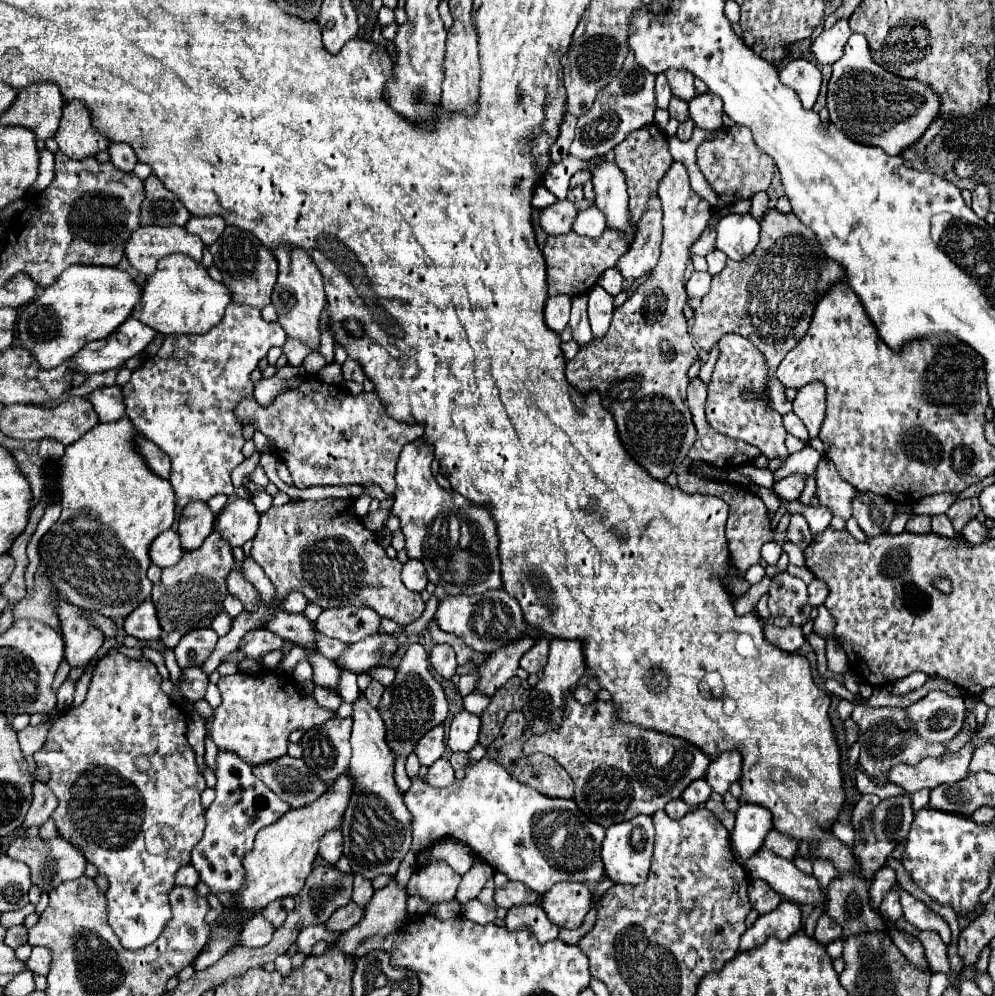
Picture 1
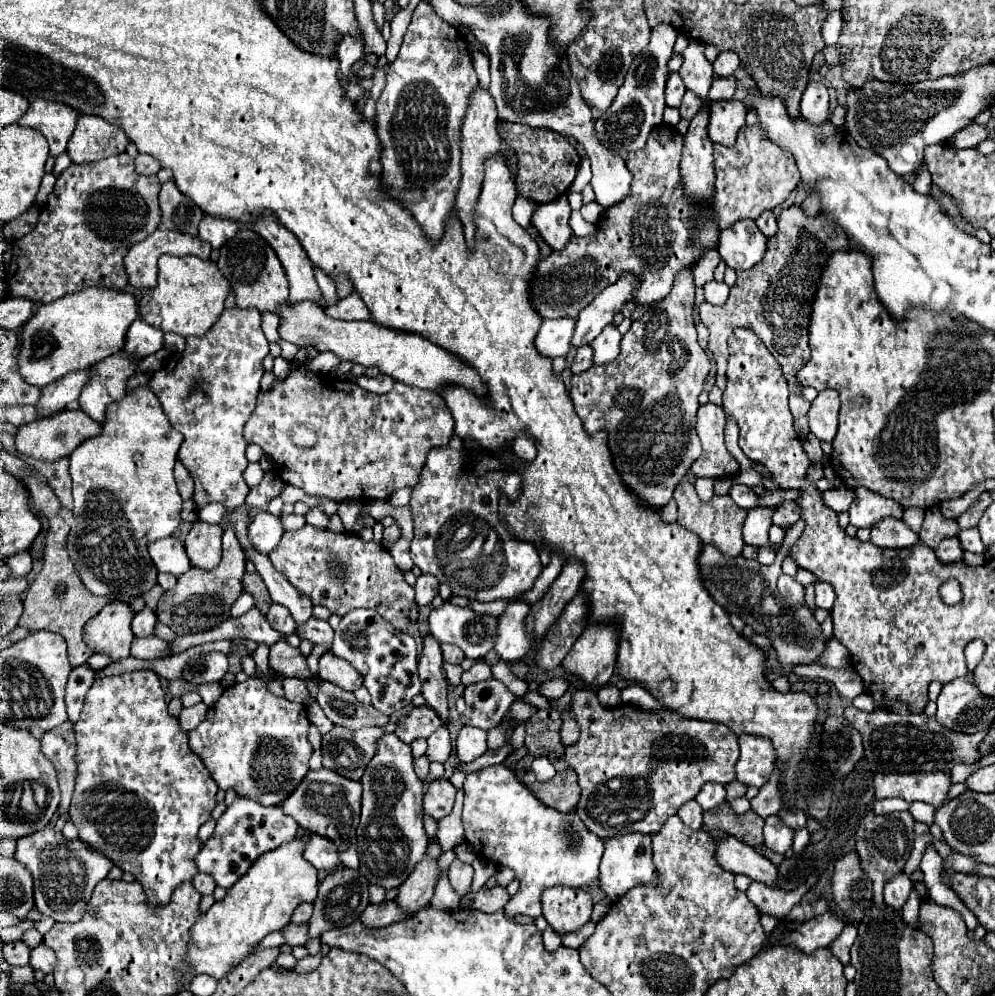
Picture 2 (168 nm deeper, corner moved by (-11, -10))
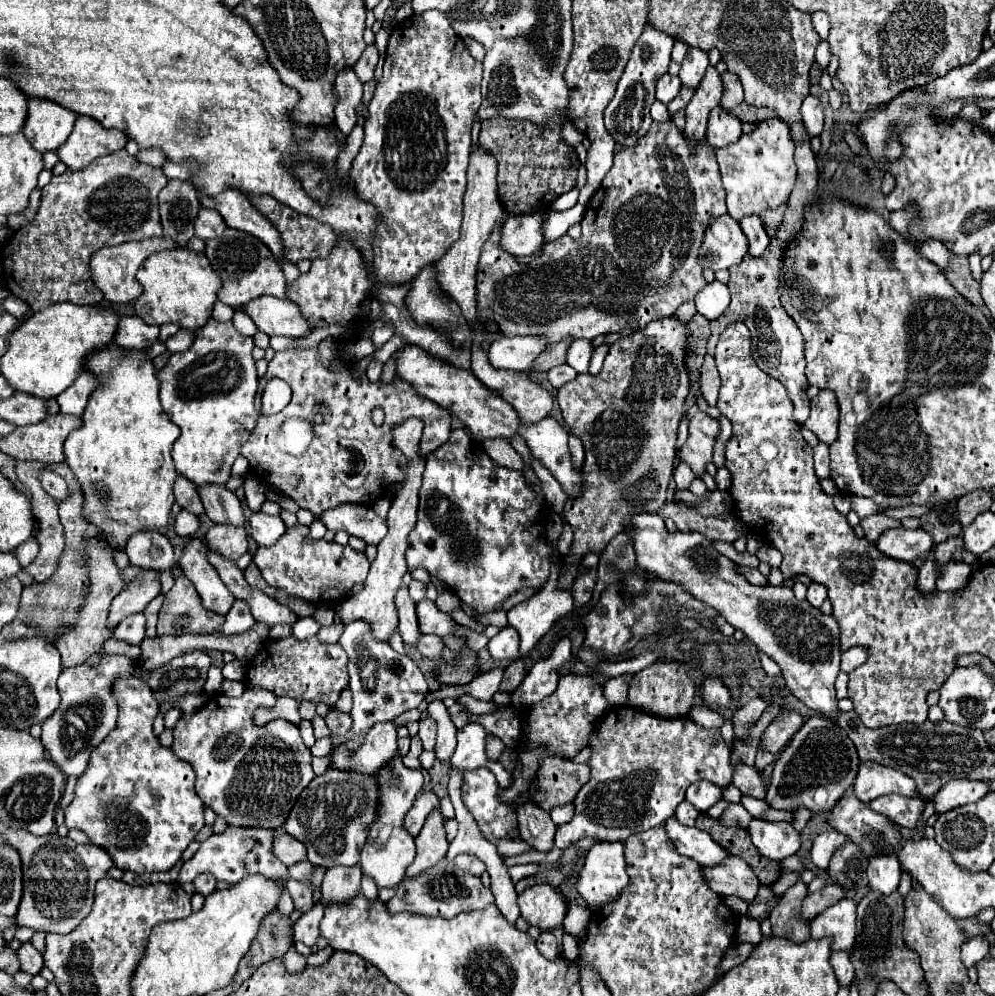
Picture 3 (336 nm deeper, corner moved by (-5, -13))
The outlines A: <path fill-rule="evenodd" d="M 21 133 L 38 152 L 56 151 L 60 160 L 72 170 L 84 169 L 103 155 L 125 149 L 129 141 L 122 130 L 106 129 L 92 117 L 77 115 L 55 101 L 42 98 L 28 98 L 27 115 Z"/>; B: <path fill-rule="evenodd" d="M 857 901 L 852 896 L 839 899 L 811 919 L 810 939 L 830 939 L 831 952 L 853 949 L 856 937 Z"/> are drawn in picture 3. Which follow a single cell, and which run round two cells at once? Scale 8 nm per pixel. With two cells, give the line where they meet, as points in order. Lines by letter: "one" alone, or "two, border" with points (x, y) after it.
A: two, border (77, 115), (67, 138), (56, 151)
B: one

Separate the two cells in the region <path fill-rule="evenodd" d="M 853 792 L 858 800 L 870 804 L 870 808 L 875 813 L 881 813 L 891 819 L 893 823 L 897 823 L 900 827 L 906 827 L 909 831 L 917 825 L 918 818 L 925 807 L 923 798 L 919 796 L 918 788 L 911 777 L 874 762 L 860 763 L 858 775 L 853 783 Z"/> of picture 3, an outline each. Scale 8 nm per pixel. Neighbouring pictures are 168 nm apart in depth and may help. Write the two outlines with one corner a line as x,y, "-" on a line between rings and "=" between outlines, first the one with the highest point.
874,762
860,763
858,775
856,775
853,783
853,792
858,800
867,804
883,795
919,796
918,788
911,777
=
898,794
883,795
870,801
869,804
875,813
881,813
893,823
906,827
909,831
917,825
918,818
925,807
921,796
903,797

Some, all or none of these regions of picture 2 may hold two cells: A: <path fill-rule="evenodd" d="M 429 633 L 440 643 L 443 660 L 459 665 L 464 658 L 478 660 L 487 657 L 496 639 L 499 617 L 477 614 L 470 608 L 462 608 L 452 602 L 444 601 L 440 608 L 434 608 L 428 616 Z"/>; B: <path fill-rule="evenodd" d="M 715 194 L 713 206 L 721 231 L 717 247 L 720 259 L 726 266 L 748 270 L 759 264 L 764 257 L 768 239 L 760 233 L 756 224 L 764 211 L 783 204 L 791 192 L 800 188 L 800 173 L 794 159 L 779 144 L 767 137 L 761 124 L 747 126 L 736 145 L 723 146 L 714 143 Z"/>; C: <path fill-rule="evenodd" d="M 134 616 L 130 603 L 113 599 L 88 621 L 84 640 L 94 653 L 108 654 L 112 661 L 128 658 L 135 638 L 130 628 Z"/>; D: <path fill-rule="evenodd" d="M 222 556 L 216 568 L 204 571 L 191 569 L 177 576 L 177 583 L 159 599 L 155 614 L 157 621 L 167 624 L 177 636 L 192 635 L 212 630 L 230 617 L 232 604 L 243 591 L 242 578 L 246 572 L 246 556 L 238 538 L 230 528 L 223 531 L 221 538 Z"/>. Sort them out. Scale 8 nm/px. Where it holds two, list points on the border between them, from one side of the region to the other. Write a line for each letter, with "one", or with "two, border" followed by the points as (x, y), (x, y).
A: two, border (441, 645), (443, 643), (454, 643), (463, 652), (465, 657)
B: two, border (755, 221), (751, 218), (741, 218), (721, 229)
C: one
D: one

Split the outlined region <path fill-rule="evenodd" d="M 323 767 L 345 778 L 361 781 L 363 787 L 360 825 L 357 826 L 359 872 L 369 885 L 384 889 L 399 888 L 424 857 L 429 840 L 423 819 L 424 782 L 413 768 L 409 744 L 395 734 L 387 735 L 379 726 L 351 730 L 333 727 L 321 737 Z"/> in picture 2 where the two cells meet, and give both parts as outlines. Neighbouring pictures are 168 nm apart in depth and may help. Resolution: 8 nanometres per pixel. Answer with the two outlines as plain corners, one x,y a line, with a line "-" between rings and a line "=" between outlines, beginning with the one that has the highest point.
379,726
358,730
333,727
321,737
323,767
335,770
345,778
361,781
384,735
387,733
=
395,734
384,735
379,740
376,754
365,768
361,779
363,787
361,800
360,825
357,826
357,854
359,872
368,879
369,885
378,885
384,889
399,888
408,875
424,857
429,840
426,835
423,819
424,782
413,768
413,753
409,744
401,742

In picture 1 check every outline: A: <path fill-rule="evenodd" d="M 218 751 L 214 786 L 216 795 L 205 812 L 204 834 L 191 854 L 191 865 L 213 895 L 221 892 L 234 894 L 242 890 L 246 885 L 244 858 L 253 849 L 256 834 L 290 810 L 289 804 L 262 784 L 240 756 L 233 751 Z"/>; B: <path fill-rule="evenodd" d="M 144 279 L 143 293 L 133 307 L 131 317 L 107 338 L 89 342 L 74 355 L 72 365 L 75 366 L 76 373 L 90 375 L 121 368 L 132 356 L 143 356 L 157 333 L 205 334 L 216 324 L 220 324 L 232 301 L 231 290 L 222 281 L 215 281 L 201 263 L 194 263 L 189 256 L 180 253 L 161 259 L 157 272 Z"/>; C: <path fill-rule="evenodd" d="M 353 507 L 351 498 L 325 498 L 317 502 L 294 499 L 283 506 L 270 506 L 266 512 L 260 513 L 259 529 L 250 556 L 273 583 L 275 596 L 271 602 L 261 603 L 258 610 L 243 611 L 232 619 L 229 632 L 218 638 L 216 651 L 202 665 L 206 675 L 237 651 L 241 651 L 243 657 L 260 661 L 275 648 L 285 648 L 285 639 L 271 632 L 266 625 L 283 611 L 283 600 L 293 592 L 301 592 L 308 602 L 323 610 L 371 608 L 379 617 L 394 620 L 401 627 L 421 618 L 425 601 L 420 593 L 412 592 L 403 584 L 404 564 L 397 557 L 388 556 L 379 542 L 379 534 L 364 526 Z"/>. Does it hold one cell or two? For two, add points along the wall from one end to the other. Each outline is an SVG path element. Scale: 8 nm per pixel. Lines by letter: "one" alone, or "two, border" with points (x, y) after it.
A: one
B: two, border (131, 317), (150, 325), (158, 332)
C: two, border (265, 627), (262, 626), (250, 630), (238, 643), (238, 650)

